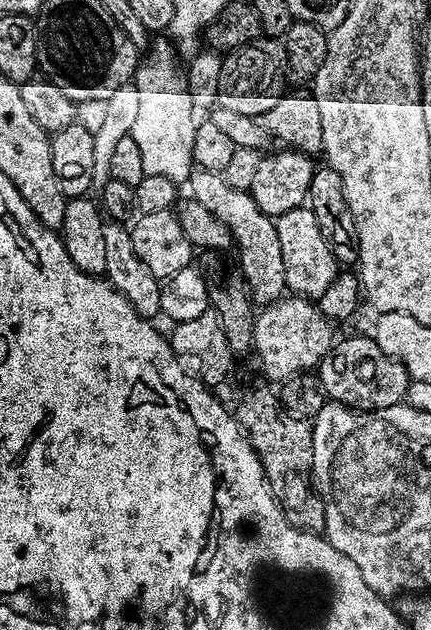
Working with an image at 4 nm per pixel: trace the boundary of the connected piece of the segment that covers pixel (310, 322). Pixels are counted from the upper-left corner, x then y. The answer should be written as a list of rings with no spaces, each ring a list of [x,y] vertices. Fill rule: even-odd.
[[[296,296],[282,297],[280,302],[266,306],[256,315],[253,324],[253,350],[261,361],[261,370],[270,378],[273,384],[280,384],[293,374],[312,371],[321,365],[321,361],[329,355],[330,348],[335,341],[334,323],[323,316],[323,312],[317,307],[316,301]]]

